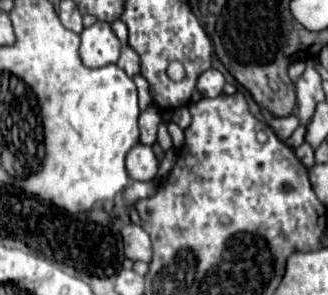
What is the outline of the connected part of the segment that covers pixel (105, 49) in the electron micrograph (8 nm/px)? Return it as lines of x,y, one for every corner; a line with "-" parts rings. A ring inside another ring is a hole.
96,22
90,28
84,28
80,34
80,58
88,68
100,68
118,62
120,58
120,40
112,32
108,22

